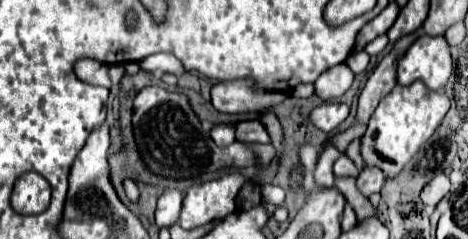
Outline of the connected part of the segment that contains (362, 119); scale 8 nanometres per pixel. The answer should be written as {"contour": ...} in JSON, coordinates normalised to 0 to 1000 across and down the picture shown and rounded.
{"contour":[[[889,134],[876,151],[863,151],[859,167],[850,167],[838,201],[833,226],[825,226],[816,243],[816,259],[803,276],[803,293],[795,301],[795,318],[786,326],[769,410],[765,410],[765,469],[761,469],[761,502],[756,519],[786,519],[791,485],[799,477],[808,427],[838,385],[838,368],[846,360],[846,268],[850,243],[863,234],[863,218],[872,209],[872,192],[889,167]]]}

